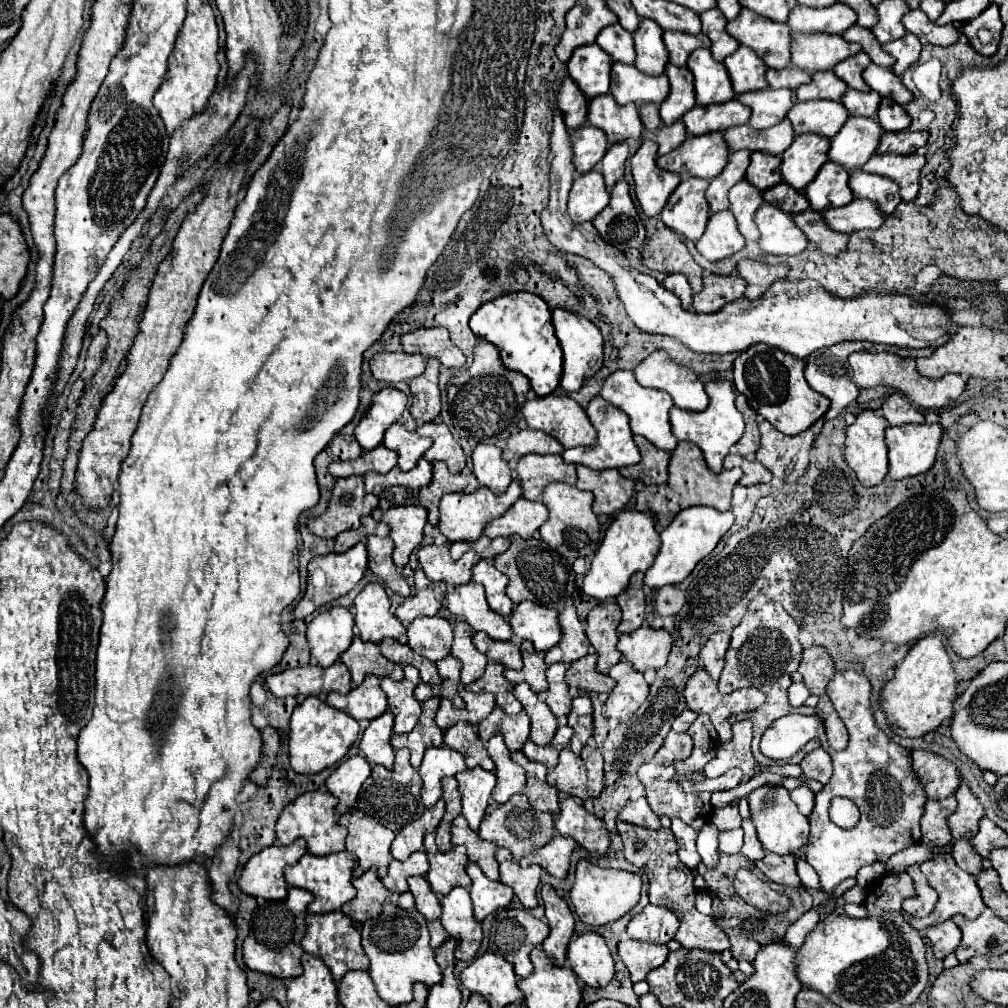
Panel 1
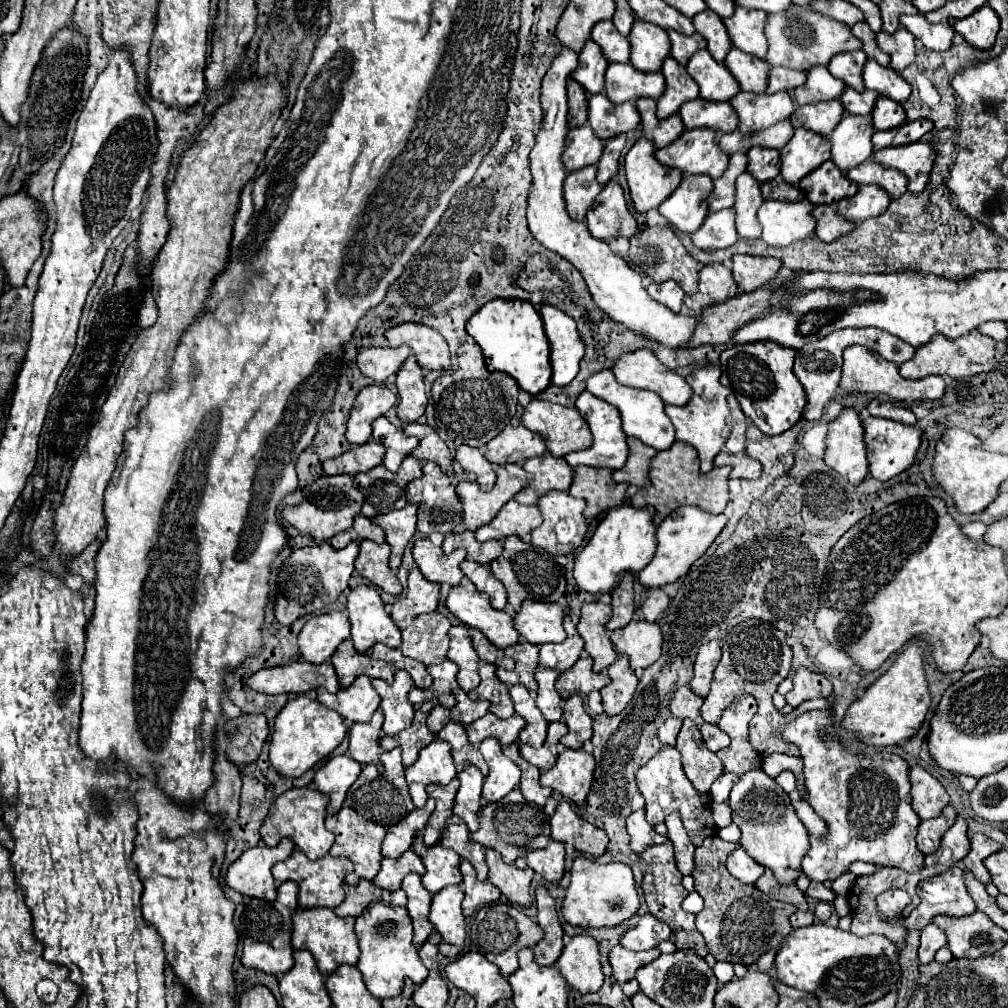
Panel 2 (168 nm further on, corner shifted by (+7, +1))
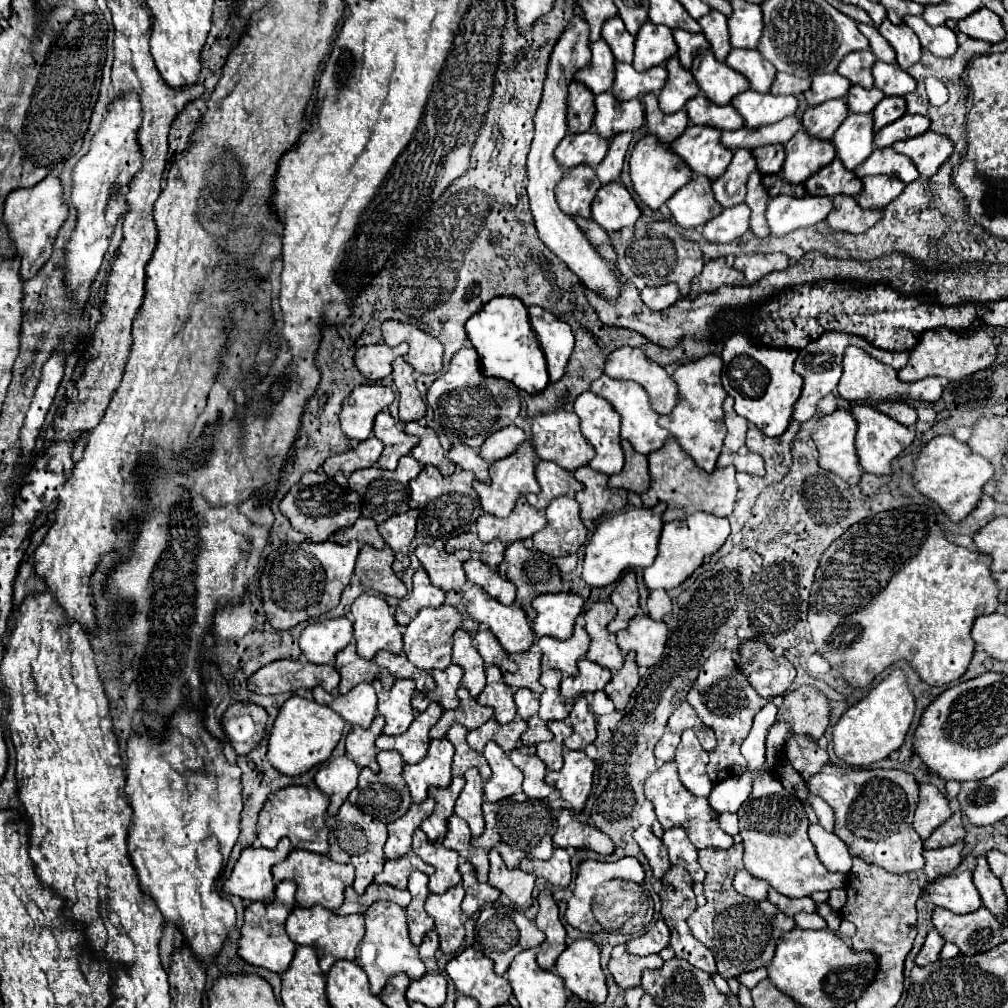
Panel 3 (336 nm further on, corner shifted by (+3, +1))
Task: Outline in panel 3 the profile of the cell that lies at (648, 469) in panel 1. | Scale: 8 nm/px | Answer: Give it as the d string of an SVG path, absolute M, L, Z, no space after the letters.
M622 440L622 448L624 448L624 454L626 454L626 464L624 464L620 474L610 476L610 486L642 494L650 488L648 458L644 454L634 452L634 448L628 440Z

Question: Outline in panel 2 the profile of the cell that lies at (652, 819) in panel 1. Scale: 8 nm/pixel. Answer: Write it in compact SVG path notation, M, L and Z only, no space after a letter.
M636 810L628 816L628 834L632 838L632 850L642 856L642 852L650 846L656 846L656 844L662 844L666 842L666 836L660 836L654 832L654 828L646 822L644 818L644 810Z

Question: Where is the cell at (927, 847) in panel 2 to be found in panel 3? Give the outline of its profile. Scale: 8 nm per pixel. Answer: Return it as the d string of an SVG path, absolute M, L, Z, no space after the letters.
M960 812L952 814L940 828L936 828L930 838L924 840L924 848L926 850L936 850L936 848L944 848L944 846L952 846L954 842L964 838L964 828L962 828L962 820L960 820Z

